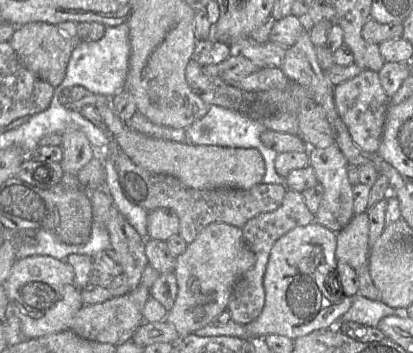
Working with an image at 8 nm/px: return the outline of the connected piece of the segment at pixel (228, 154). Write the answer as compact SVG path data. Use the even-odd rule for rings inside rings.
M110 101L97 102L95 107L117 145L136 165L146 170L172 175L187 187L200 190L250 189L262 182L265 165L260 152L256 149L194 145L153 138L127 127L113 111Z

